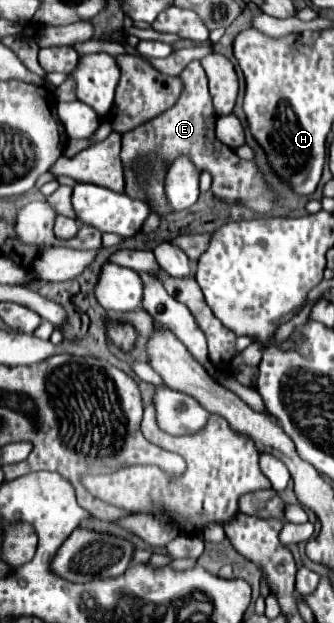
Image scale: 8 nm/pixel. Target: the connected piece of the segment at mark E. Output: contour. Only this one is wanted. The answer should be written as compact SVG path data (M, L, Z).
M193 60L181 74L179 74L181 82L183 82L183 92L179 96L179 100L175 102L175 106L171 106L169 110L165 110L163 114L159 114L157 118L153 118L151 122L145 122L141 126L137 126L135 130L129 130L127 134L123 134L123 150L121 150L121 160L123 160L123 168L125 168L125 192L131 198L139 198L145 200L145 194L139 186L139 178L135 174L135 158L145 156L147 152L155 150L159 158L164 162L172 164L181 154L187 154L193 164L203 172L211 172L213 176L213 194L219 196L225 202L243 202L247 204L251 210L255 212L269 212L273 210L273 200L269 194L267 184L263 182L261 172L257 170L253 160L239 160L235 156L235 152L231 148L227 148L225 144L221 144L215 138L213 126L215 126L215 112L211 106L211 96L209 96L209 88L207 88L207 76L205 70L201 68L199 60Z

